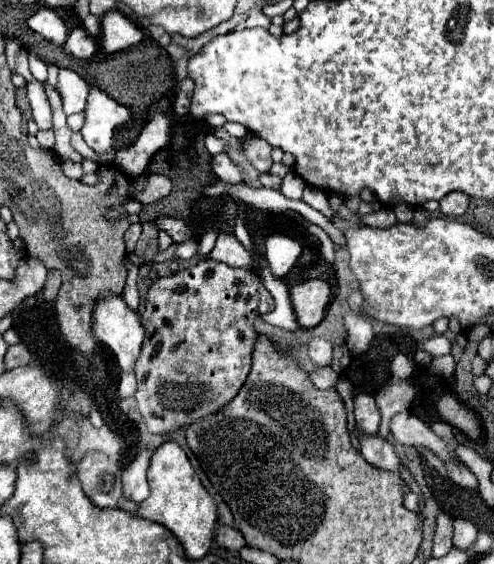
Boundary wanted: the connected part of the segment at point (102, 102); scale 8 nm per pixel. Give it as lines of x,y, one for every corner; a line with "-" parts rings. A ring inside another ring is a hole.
89,88
87,106
85,106
85,126
81,130
83,140
97,154
107,154
109,164
115,162
115,128
125,124
131,118
131,112
109,98
99,88

